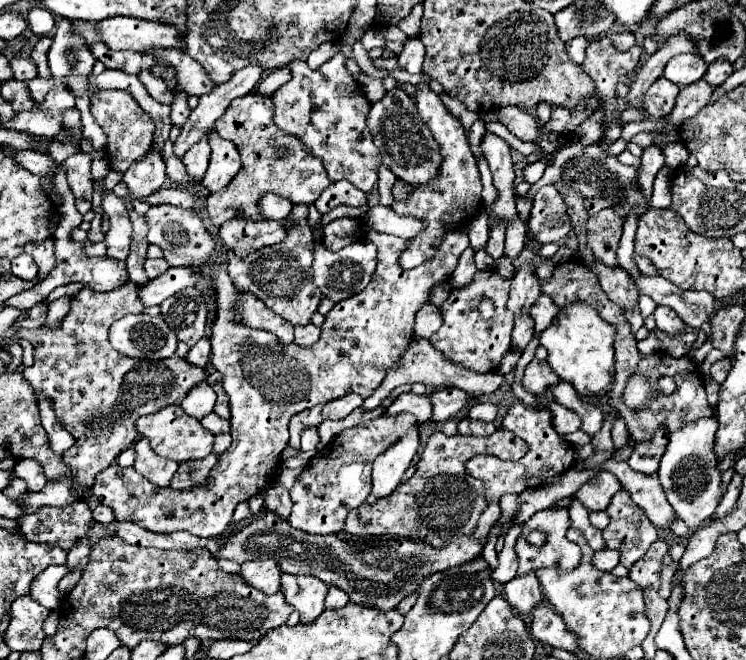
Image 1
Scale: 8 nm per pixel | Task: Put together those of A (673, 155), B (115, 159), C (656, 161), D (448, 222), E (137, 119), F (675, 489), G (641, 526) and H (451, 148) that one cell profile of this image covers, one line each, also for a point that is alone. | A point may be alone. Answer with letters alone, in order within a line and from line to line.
A
B E
C
D H
F
G

